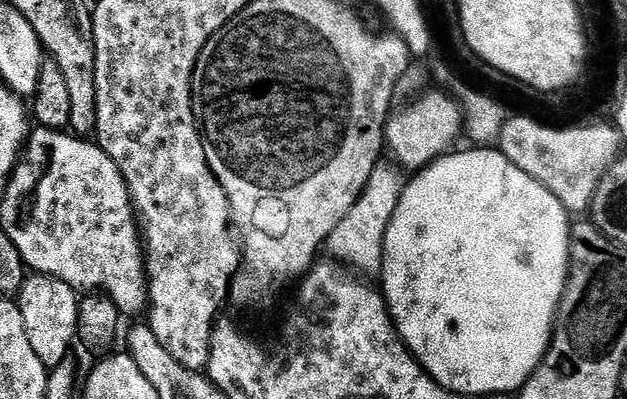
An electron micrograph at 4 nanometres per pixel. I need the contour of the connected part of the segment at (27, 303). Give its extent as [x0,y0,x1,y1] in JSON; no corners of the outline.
[19,275,78,370]

